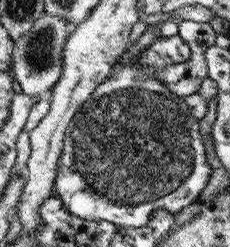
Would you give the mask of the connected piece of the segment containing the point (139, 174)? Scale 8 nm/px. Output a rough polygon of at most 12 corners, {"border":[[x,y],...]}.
{"border":[[157,37],[65,130],[75,217],[143,227],[199,201],[212,165],[185,99],[143,69]]}

